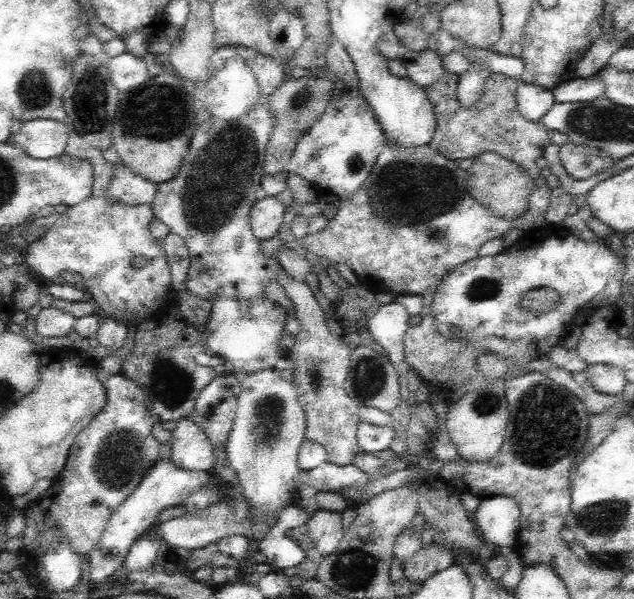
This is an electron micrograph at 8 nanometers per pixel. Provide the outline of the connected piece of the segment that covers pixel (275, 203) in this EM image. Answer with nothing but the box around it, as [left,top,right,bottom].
[250,196,285,240]

